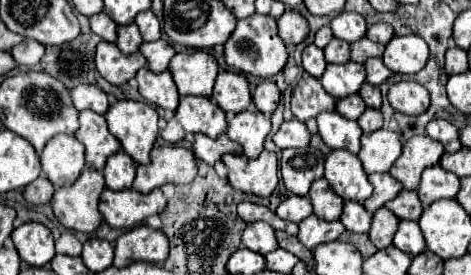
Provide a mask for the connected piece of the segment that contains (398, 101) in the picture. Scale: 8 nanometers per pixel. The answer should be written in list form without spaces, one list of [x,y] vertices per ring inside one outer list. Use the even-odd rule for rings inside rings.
[[[397,82],[389,88],[389,102],[397,112],[421,114],[429,106],[429,92],[417,82]]]

